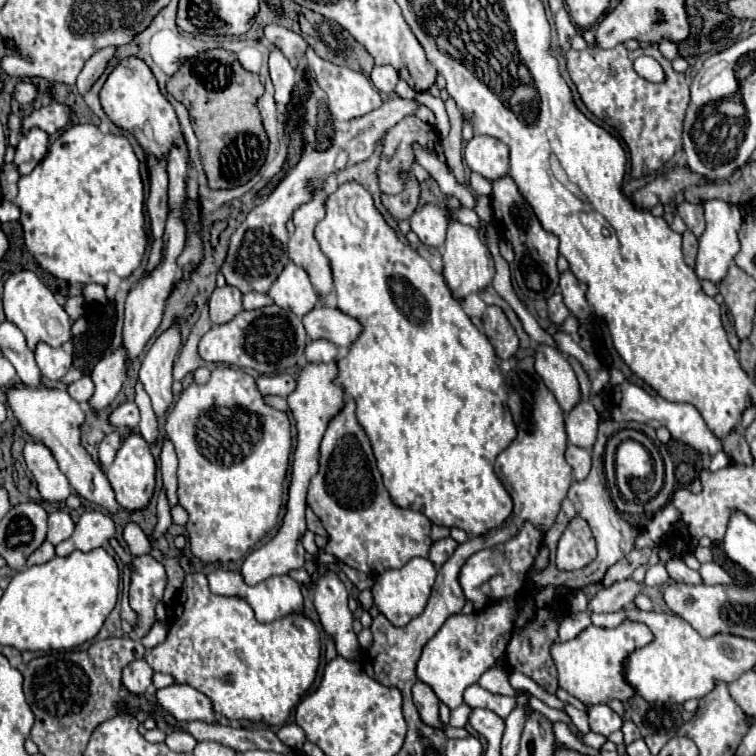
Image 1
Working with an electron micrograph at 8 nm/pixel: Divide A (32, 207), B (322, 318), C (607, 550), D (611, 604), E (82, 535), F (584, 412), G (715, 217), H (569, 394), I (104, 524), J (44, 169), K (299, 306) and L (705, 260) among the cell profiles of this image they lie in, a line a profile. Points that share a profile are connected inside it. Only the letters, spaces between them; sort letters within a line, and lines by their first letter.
A J
B
C
D
E I
F
G L
H
K

